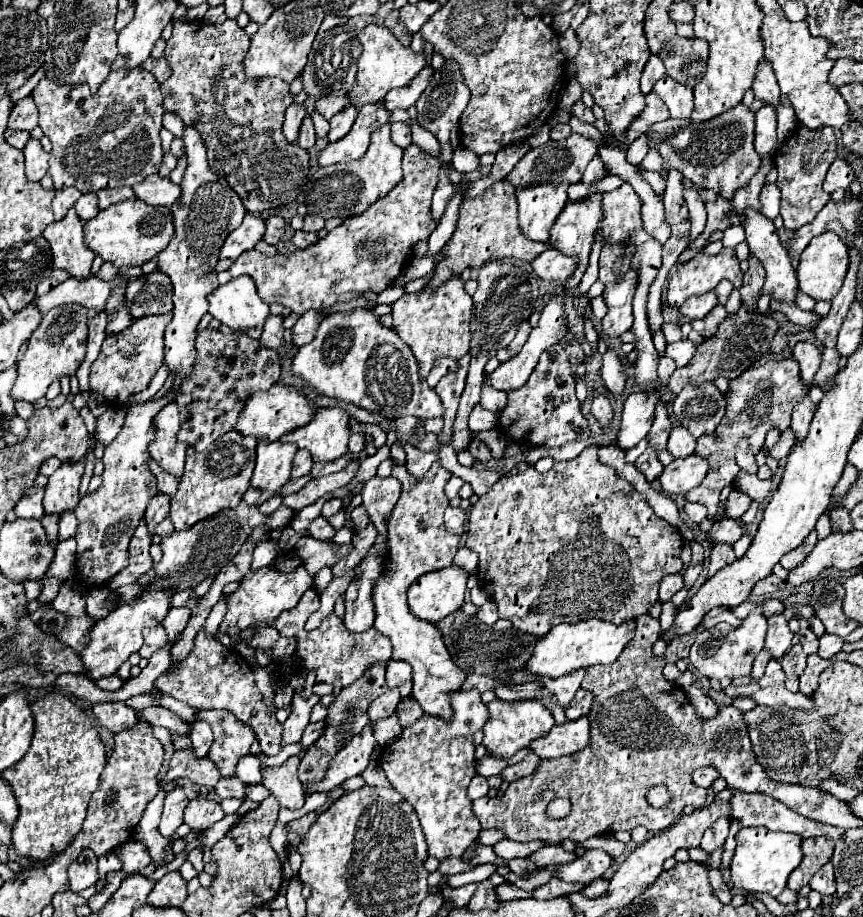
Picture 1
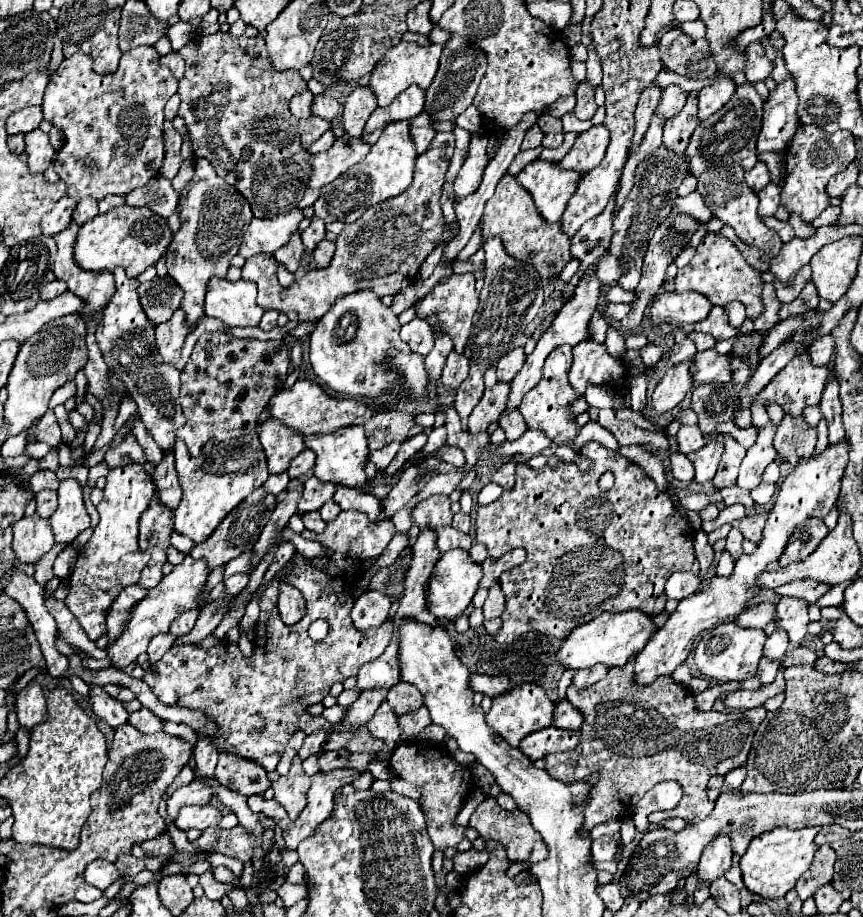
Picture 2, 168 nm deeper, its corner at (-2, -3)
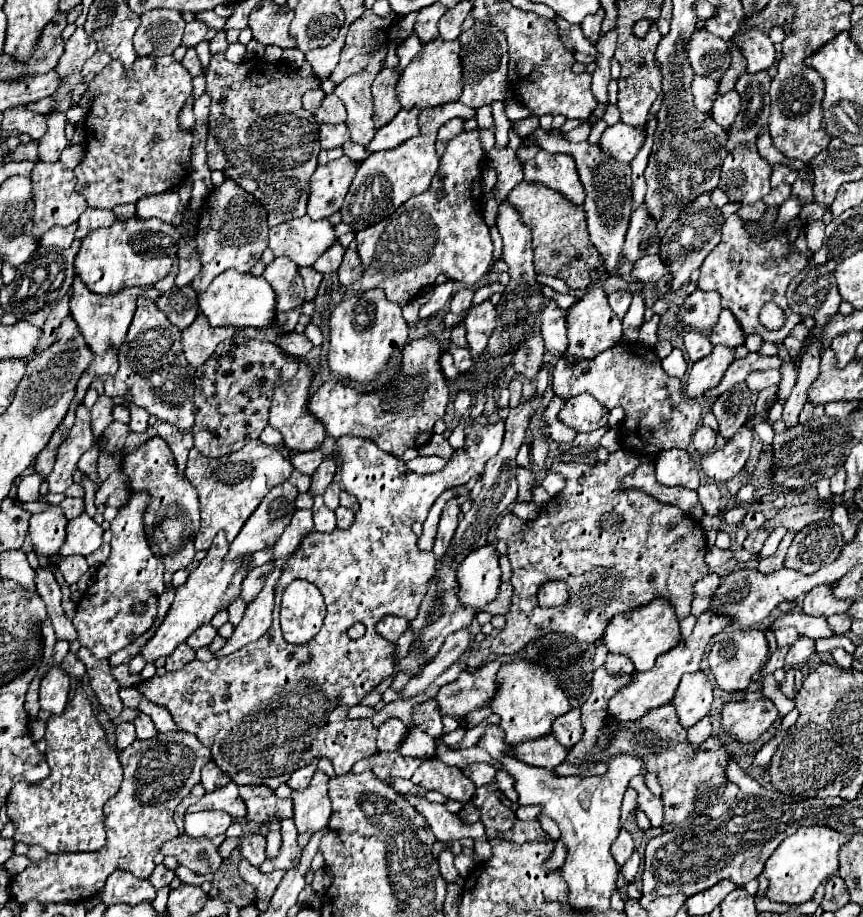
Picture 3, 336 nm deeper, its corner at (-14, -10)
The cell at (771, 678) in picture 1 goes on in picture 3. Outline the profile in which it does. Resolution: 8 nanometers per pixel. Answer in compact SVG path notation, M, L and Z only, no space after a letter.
M762 699L762 701L728 701L724 703L722 711L720 711L720 723L726 729L728 737L732 737L738 743L752 743L756 741L762 733L766 733L774 723L778 721L778 711L776 705L770 699Z

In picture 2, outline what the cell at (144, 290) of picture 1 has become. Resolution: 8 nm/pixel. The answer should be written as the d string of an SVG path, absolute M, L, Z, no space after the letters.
M156 276L150 282L138 286L140 304L144 306L144 314L152 324L162 324L172 318L172 314L180 308L180 300L184 292L170 276Z

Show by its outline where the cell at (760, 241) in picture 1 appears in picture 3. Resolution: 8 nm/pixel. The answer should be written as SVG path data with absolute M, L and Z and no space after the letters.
M738 145L722 165L718 187L742 205L752 205L762 201L770 191L772 165L760 157L756 149L744 149Z

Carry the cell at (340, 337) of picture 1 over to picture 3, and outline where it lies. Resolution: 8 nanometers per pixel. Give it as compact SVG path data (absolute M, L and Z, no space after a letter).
M382 289L344 295L330 315L330 353L328 365L336 375L348 381L368 383L388 363L390 357L400 353L408 343L408 323L402 317L400 305L386 299Z

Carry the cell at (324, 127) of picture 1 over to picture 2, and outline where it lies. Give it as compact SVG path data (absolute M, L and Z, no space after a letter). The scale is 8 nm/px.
M326 130L326 132L318 138L318 142L316 142L316 144L312 144L312 146L308 148L308 152L312 152L312 154L326 152L326 150L332 146L332 142L334 142L334 134L332 134L332 130Z

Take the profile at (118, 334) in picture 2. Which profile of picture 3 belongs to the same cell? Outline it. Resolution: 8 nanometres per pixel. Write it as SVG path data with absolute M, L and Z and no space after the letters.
M140 297L126 343L120 347L120 369L116 375L100 377L108 397L124 397L130 403L144 407L150 415L190 431L194 425L192 381L194 369L188 367L184 347L180 347L180 329L172 327L168 317L156 307L154 301Z

